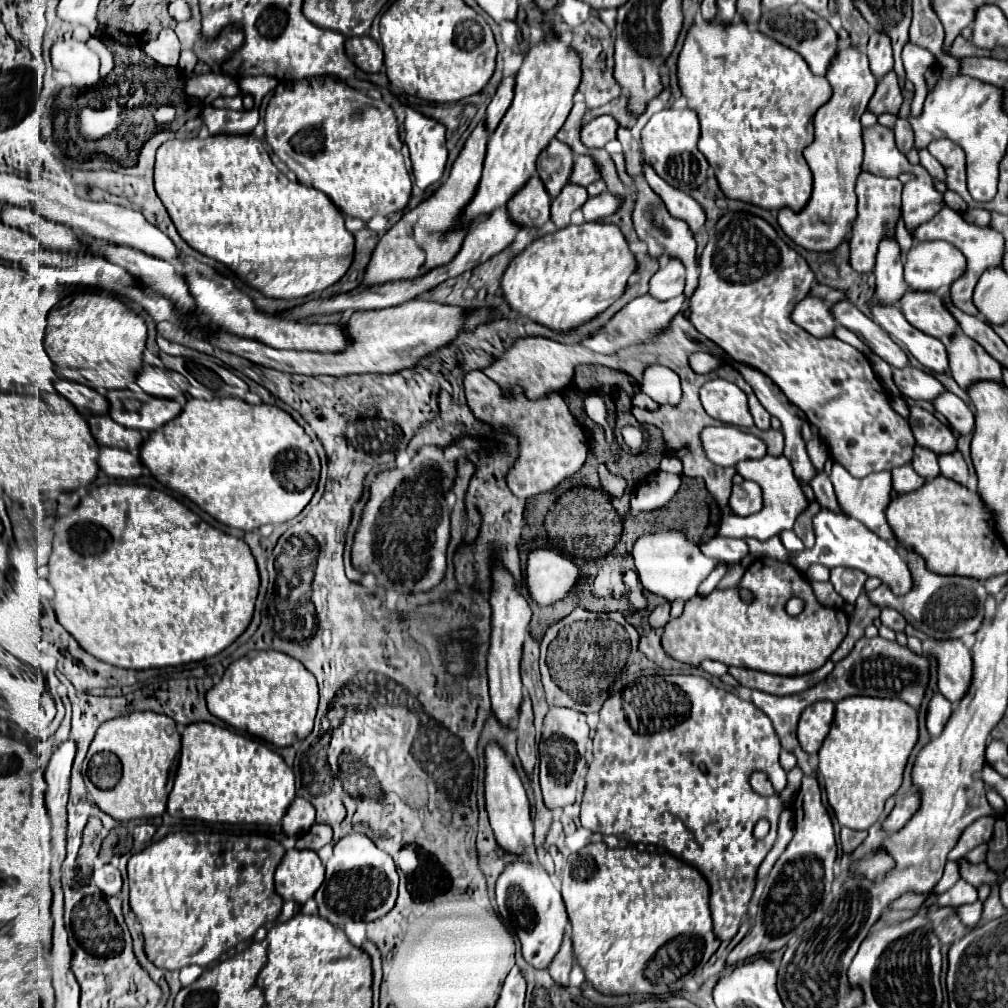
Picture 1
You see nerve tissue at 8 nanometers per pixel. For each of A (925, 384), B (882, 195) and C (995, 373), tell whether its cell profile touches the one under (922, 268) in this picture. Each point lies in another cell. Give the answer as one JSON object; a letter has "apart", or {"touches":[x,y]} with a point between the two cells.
{"A":"apart","B":"apart","C":"apart"}

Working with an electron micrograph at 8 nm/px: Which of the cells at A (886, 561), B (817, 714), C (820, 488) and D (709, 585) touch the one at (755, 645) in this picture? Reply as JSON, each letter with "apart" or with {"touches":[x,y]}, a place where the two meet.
{"A":{"touches":[795,567]},"B":"apart","C":"apart","D":{"touches":[707,594]}}

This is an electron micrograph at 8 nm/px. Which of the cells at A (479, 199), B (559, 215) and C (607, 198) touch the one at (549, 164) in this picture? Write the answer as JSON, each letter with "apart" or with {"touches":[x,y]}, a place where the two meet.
{"A":{"touches":[539,154]},"B":{"touches":[560,191]},"C":"apart"}

